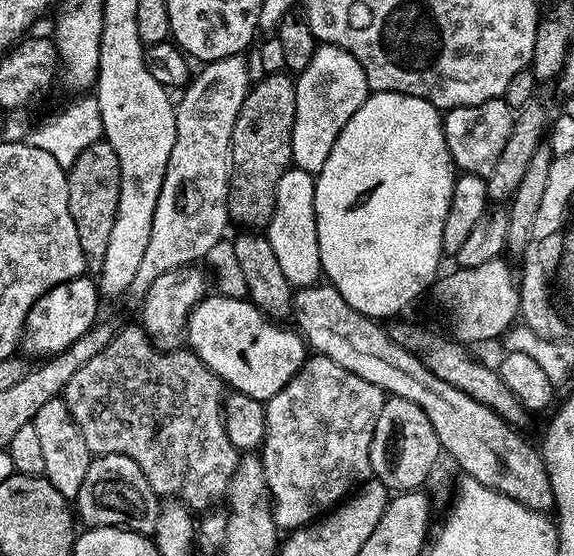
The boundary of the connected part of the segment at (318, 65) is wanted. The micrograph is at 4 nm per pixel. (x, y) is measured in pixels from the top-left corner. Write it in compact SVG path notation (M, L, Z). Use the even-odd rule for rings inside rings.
M334 44L317 46L309 65L296 77L295 126L293 127L293 164L304 172L319 173L335 138L347 126L351 114L363 106L371 94L363 66L347 51Z

